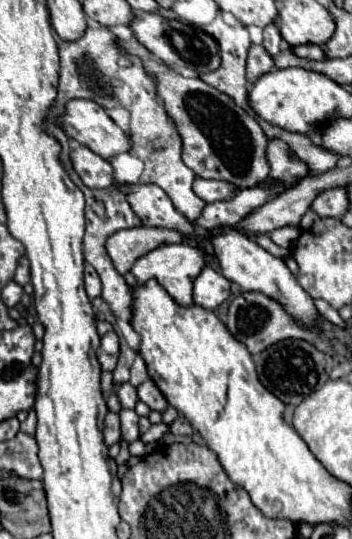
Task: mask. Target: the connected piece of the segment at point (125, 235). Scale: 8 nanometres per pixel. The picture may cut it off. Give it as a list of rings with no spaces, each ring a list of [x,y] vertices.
[[[133,227],[133,229],[121,229],[109,235],[105,249],[107,249],[107,255],[111,257],[113,267],[123,275],[132,268],[139,255],[145,255],[147,251],[159,247],[159,243],[195,245],[189,239],[183,239],[179,231],[163,231],[157,227]]]

